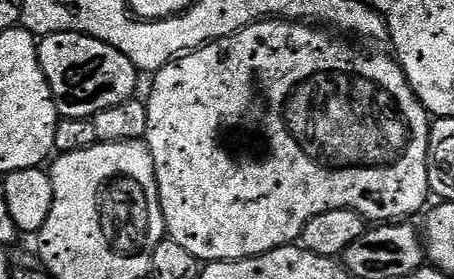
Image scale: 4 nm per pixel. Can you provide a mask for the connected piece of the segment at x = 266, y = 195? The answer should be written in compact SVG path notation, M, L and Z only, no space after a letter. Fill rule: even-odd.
M279 18L259 20L258 23L246 26L226 38L203 44L193 52L185 52L183 56L155 72L151 77L152 89L146 95L146 143L154 158L154 174L158 182L158 198L164 215L167 239L179 242L201 262L249 260L251 256L261 256L275 248L295 245L306 222L310 222L310 218L318 214L326 214L326 210L349 208L368 222L400 222L405 218L412 218L427 202L428 196L430 197L427 164L429 112L424 109L423 102L414 94L406 74L391 55L363 52L344 40L347 39L308 22ZM263 144L268 147L268 153L263 156L256 152L252 156L252 147L260 148Z

